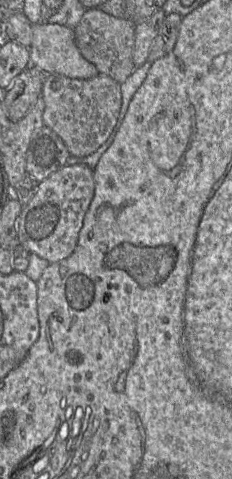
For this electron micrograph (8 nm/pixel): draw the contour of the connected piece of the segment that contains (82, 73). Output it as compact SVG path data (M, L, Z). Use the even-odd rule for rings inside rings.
M47 21L33 24L29 52L30 66L44 74L58 74L72 79L90 79L100 74L97 68L82 56L75 43L75 31L67 26Z

